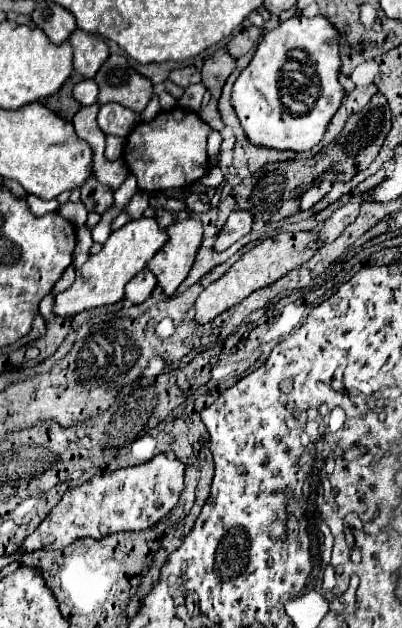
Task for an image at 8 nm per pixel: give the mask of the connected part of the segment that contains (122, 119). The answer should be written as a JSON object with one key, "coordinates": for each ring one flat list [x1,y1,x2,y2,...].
{"coordinates":[[108,103,100,107,98,125,106,135,128,137,128,133,140,122,140,114,122,107,120,103]]}

